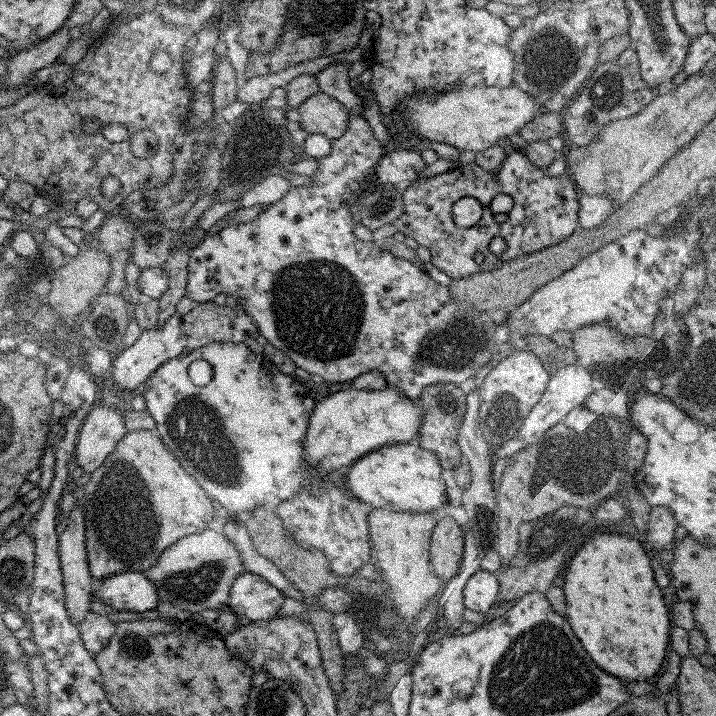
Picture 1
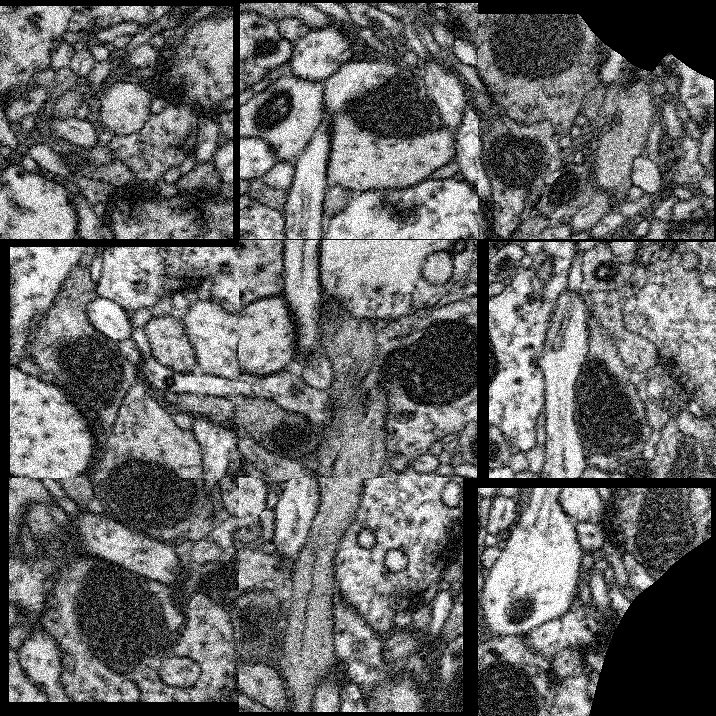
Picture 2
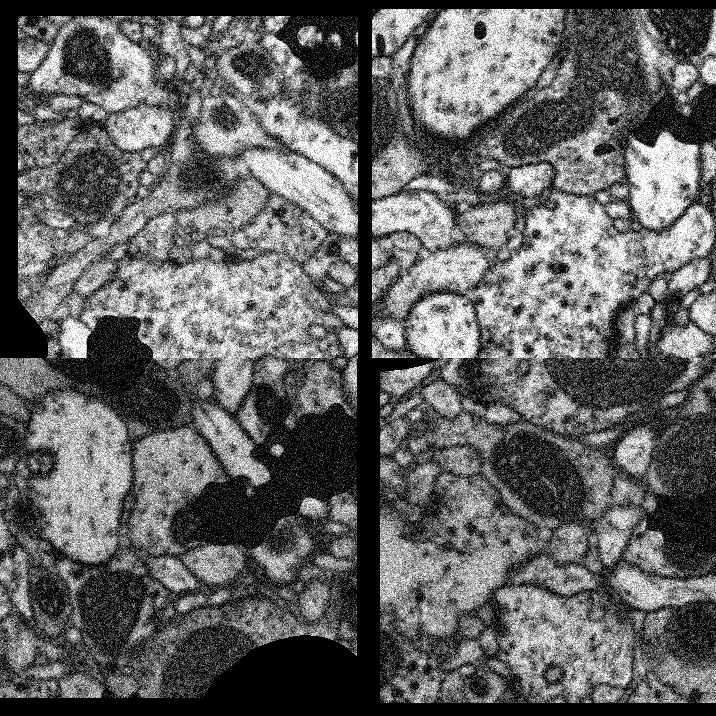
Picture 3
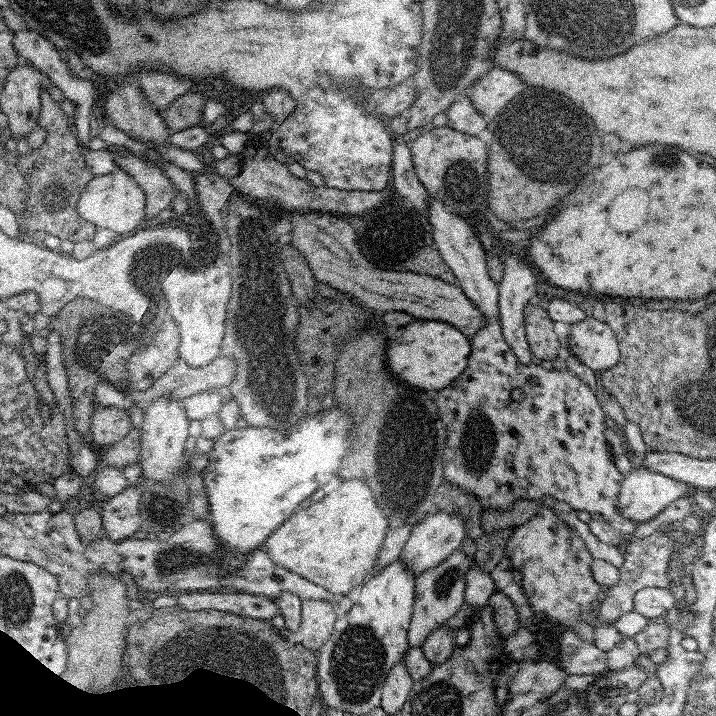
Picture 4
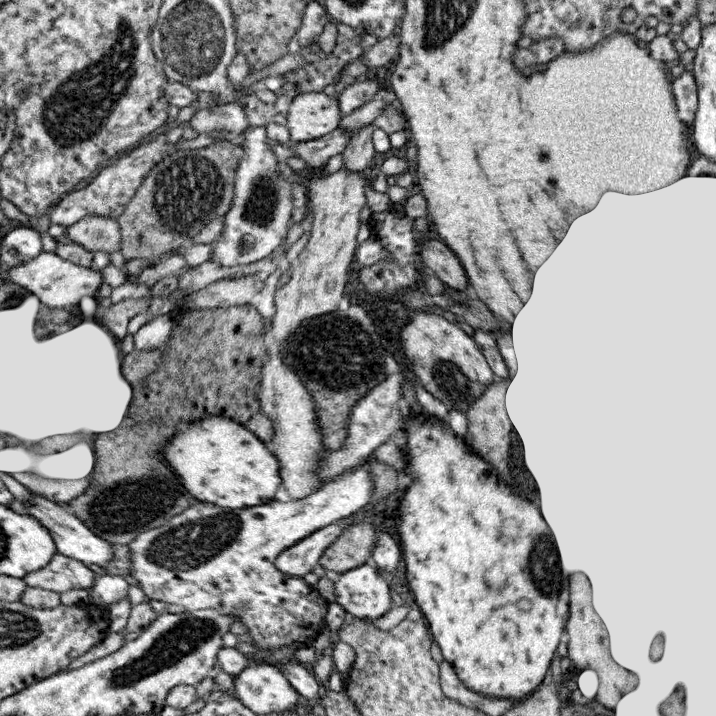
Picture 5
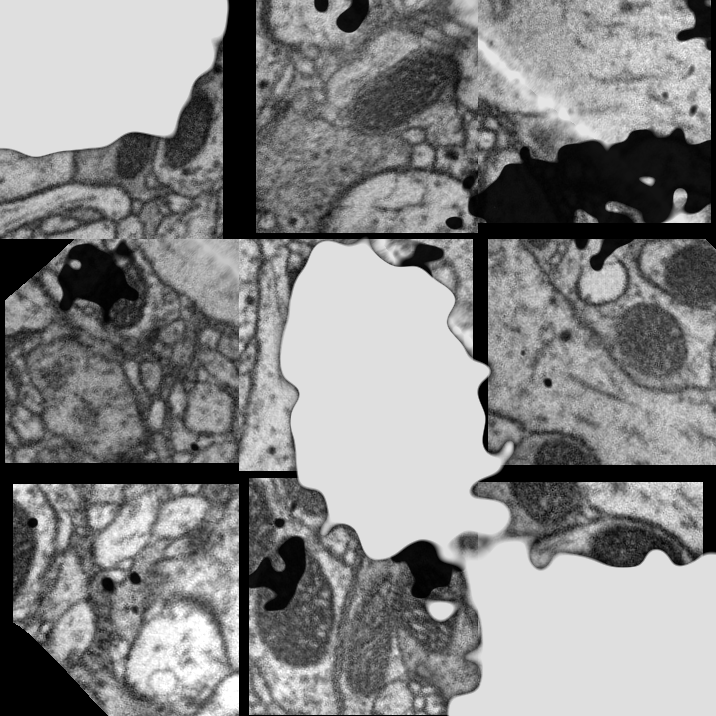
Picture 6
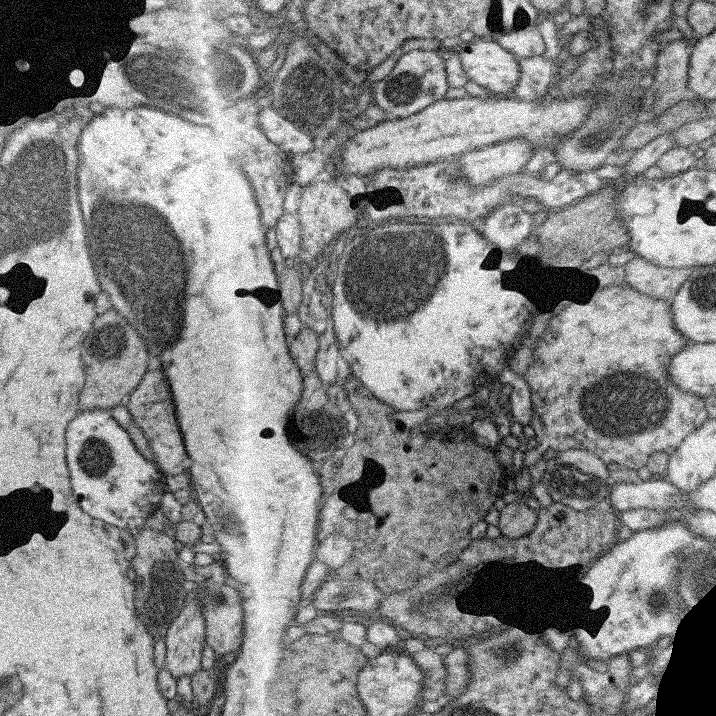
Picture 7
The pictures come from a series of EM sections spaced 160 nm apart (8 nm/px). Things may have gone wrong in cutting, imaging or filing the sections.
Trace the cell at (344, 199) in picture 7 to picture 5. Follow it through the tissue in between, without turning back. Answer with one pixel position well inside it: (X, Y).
(353, 549)

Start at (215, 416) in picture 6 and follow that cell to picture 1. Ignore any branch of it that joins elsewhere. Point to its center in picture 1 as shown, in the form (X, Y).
(321, 115)

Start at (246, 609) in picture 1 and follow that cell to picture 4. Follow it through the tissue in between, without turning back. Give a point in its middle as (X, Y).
(427, 545)

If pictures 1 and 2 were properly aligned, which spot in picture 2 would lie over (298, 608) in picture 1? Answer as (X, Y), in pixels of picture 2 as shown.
(196, 195)

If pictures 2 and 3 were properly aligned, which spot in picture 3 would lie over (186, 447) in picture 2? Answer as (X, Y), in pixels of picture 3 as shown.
(394, 183)

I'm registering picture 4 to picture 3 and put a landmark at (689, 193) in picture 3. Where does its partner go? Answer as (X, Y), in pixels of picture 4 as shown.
(683, 502)

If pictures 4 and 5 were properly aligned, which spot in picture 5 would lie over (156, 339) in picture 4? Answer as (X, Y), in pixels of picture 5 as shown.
(180, 222)

